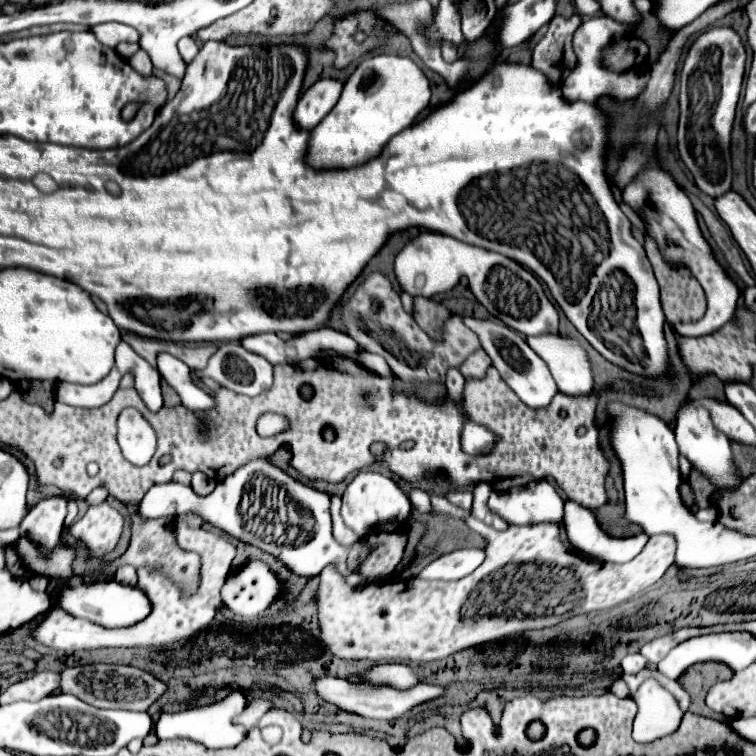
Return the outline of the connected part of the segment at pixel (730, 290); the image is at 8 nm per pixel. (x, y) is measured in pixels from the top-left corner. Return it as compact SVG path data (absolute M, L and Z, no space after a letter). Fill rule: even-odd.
M650 167L650 169L642 171L636 179L638 181L632 181L622 191L622 201L642 217L642 221L647 225L648 235L656 241L664 261L670 263L670 267L682 265L688 271L692 271L692 275L700 281L706 299L708 299L710 309L706 311L704 317L696 323L678 323L674 325L676 331L684 337L699 337L722 329L722 325L726 325L734 319L736 302L740 293L738 293L736 283L726 275L726 271L712 257L712 251L700 233L696 213L692 209L690 199L674 183L674 179L662 169ZM676 195L682 195L682 199L678 199ZM648 203L652 203L652 205L648 205Z

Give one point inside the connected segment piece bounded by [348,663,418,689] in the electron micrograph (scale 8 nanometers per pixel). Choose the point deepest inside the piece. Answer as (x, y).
(402, 676)

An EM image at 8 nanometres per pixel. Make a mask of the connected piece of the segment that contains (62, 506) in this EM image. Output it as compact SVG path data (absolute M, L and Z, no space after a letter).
M52 497L40 501L28 511L24 521L20 523L20 535L28 535L34 543L40 543L48 549L54 547L62 535L66 507L66 497Z

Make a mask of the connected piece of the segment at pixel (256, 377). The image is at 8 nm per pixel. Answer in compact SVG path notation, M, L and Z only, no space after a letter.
M238 341L220 345L202 375L248 397L256 397L272 387L272 365L264 357L246 351Z

